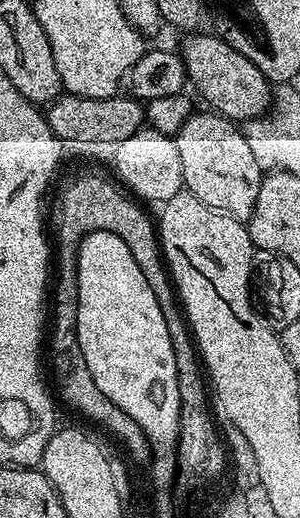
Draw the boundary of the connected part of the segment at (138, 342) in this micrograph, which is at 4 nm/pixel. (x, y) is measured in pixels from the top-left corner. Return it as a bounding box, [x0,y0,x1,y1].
[76,230,180,482]

